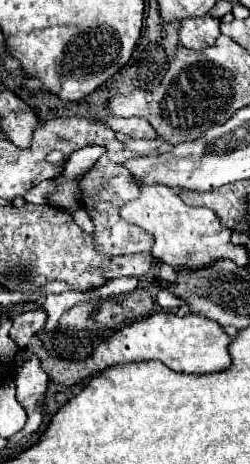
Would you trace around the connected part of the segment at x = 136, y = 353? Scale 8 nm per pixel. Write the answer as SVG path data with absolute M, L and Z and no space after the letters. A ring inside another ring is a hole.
M158 312L158 314L152 314L152 316L148 316L144 320L132 322L130 326L120 328L118 332L114 332L106 342L102 342L82 362L70 362L70 360L62 360L62 358L50 356L44 350L42 340L38 336L34 336L28 342L28 346L24 350L26 352L24 360L38 358L42 370L48 374L48 380L52 384L58 384L58 386L76 386L76 384L88 380L90 376L94 376L96 372L106 370L108 366L124 364L124 362L140 362L140 360L160 360L170 370L184 372L184 374L220 372L220 370L224 370L224 368L230 366L228 344L230 344L230 338L222 330L222 326L218 326L212 320L208 320L206 316L186 314L186 316L180 318L180 316L172 314L172 312Z

